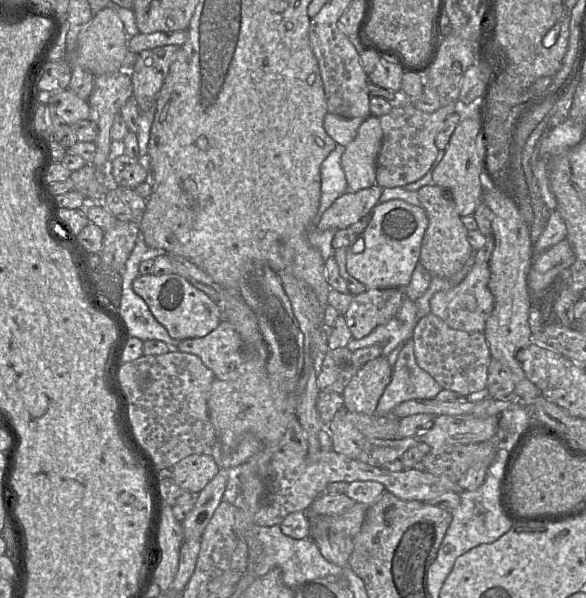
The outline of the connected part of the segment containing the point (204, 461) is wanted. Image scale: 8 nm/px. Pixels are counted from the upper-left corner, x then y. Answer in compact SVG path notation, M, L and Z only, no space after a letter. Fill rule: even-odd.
M209 452L189 455L172 467L176 483L198 494L218 473L219 467Z

